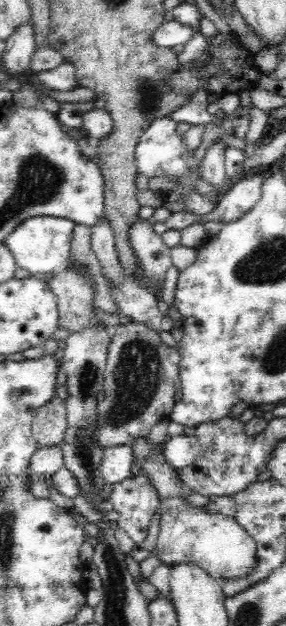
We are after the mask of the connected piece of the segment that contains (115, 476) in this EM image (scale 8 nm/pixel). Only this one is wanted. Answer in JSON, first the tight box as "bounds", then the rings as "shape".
{"bounds":[100,445,133,484],"shape":[[[117,445],[104,450],[100,471],[106,483],[115,484],[130,476],[131,466],[133,466],[131,445]]]}

